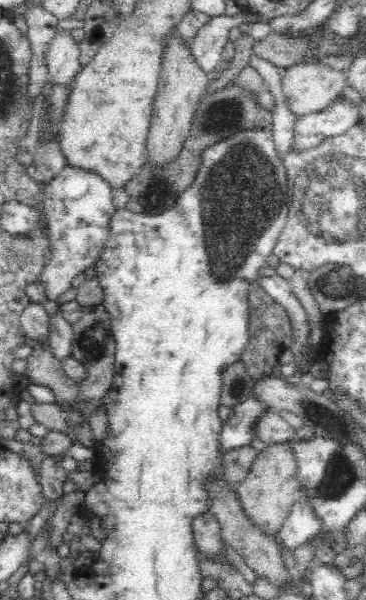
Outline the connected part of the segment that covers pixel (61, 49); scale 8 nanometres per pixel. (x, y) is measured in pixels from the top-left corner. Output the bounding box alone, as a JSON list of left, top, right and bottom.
[46,30,81,84]

